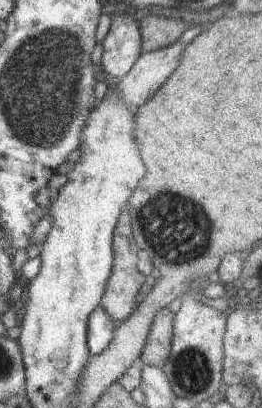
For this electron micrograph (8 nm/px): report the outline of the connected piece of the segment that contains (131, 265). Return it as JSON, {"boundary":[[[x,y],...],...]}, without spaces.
{"boundary":[[[119,217],[116,229],[113,235],[113,266],[112,271],[104,290],[100,306],[115,320],[123,322],[135,310],[134,302],[138,295],[140,285],[145,283],[145,275],[143,275],[136,267],[137,248],[135,239],[132,235],[132,227],[130,227],[130,217]]]}

